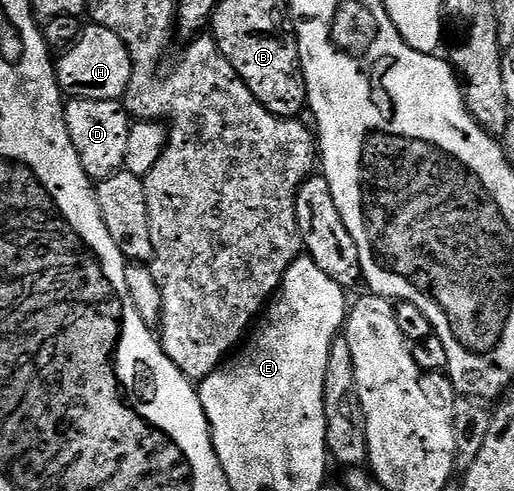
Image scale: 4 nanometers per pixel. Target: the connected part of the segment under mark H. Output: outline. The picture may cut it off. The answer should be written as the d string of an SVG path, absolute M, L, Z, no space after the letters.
M88 24L81 29L79 40L59 55L55 68L56 83L69 99L114 102L123 99L130 84L132 61L126 44L122 44L122 40L118 40L118 36L110 32L110 28Z

